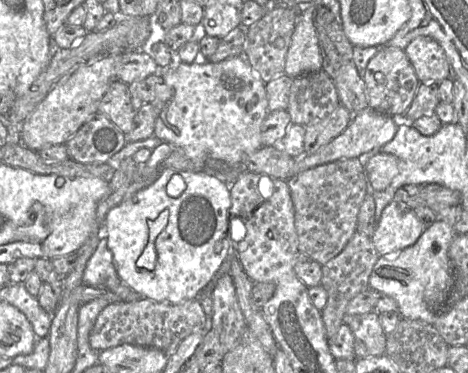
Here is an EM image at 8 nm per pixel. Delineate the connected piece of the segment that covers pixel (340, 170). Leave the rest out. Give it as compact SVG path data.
M358 158L335 160L293 175L287 185L294 206L298 250L323 266L357 231L359 209L368 194L366 169Z

